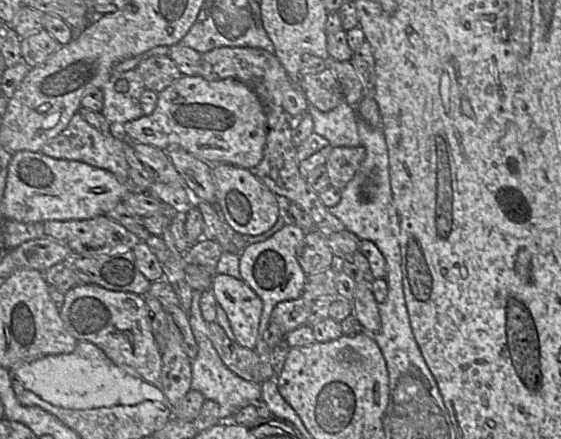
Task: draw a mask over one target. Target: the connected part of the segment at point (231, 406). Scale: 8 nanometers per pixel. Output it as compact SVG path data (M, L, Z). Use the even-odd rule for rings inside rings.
M193 290L191 307L188 312L190 326L198 345L198 353L191 366L191 389L202 393L206 399L217 402L220 407L220 422L222 422L222 419L233 418L238 409L260 401L261 384L240 378L223 363L208 337L208 322L204 320L200 310L201 294L202 292Z

